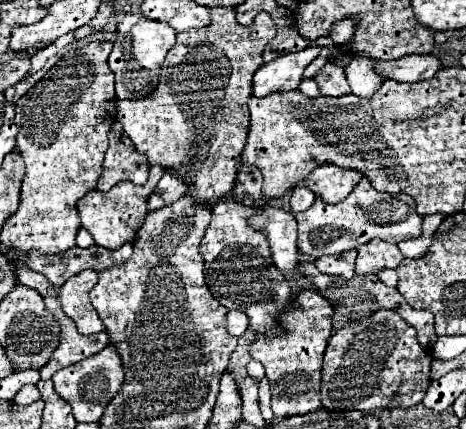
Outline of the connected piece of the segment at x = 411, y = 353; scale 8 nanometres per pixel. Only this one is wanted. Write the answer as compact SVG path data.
M379 309L373 315L349 321L345 327L341 327L327 345L325 359L323 359L323 381L321 381L321 403L329 411L379 411L379 409L407 409L415 407L423 401L423 395L431 383L431 353L429 349L421 349L417 341L417 331L407 325L395 311L391 309Z

